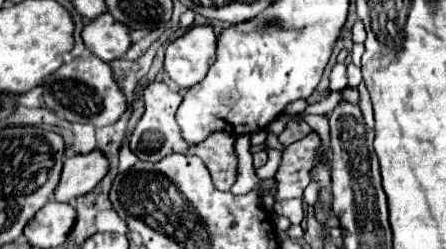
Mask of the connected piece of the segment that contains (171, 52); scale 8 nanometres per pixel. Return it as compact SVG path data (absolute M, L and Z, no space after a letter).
M210 25L192 27L180 39L168 45L164 71L180 85L180 89L190 89L200 83L210 65L216 61L218 35Z

